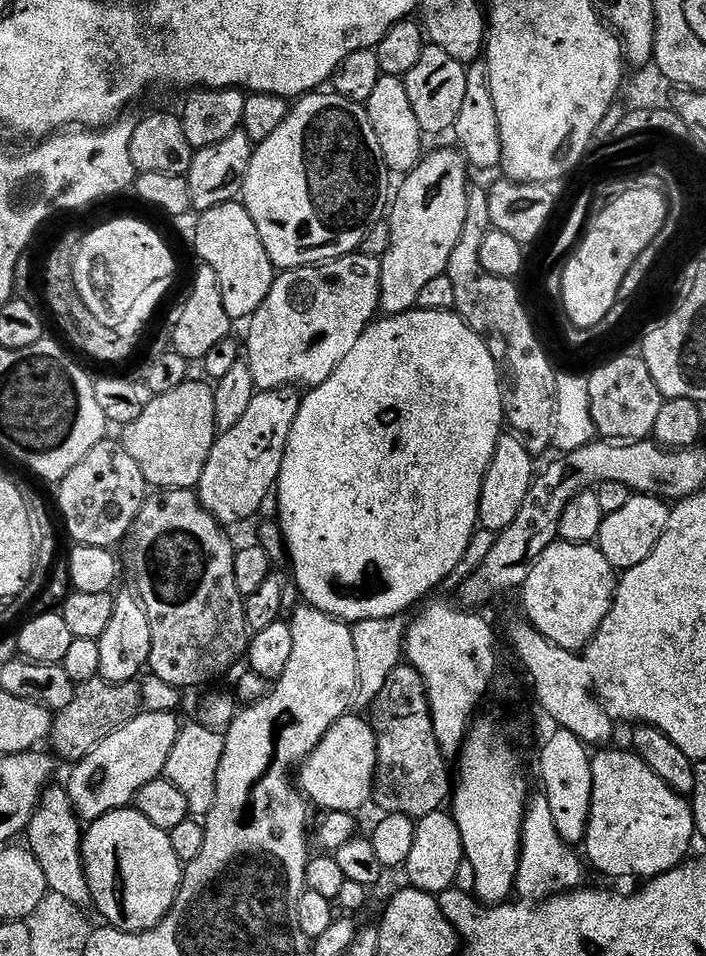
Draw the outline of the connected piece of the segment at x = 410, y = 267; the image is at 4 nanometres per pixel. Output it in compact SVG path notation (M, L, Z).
M434 150L434 158L430 158L428 166L422 170L414 167L407 173L412 180L406 177L401 179L400 188L396 194L392 210L390 212L390 234L388 236L388 249L384 252L384 261L378 265L380 273L380 303L381 309L385 308L388 314L408 314L417 307L420 295L435 282L443 277L448 270L448 259L455 246L464 235L465 222L462 218L467 218L464 212L464 197L468 195L470 181L468 182L468 172L470 173L467 161L464 158L444 155L442 150Z

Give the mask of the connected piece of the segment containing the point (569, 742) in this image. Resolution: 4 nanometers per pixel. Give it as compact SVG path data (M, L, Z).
M561 728L554 732L541 744L536 754L531 755L530 774L549 800L554 824L561 838L569 845L576 846L587 837L589 806L593 800L591 757L584 742L574 733Z

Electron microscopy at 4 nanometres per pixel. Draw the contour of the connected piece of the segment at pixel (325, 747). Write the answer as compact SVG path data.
M350 714L338 719L297 771L297 787L312 802L336 806L339 800L345 800L348 804L370 804L373 799L376 733L369 721L354 717Z

